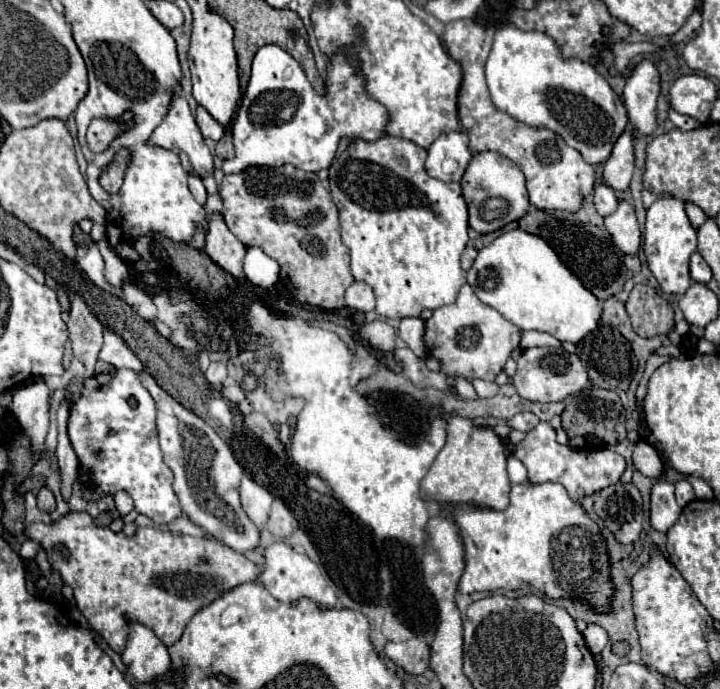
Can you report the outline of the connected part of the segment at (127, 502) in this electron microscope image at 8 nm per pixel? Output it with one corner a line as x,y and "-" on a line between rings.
120,490
120,492
116,492
116,494
114,494
114,502
116,502
116,508
120,510
120,514
122,514
122,516
124,516
124,514
128,514
128,512
134,508
134,502
132,502
130,494
128,494
128,492
124,492
124,490

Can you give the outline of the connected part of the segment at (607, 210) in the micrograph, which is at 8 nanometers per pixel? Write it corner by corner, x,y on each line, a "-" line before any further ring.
596,184
596,188
594,188
594,206
596,206
600,216
612,214
618,206
618,198
616,198
614,190
606,184

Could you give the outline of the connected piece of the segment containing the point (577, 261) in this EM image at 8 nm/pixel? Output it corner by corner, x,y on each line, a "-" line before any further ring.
530,208
514,228
540,234
540,238
544,238
556,250
556,254
560,254
560,260
572,270
572,274
576,274
576,278
580,278
580,282
584,282
584,286
588,286
588,290
592,290
598,300
612,298
622,290
626,282
626,270
622,262
624,254
606,238
602,228
582,222
570,224
570,220
562,220
554,212
542,212
538,208

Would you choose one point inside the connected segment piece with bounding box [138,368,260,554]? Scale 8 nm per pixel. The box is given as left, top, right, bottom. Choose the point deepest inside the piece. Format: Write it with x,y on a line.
206,476

